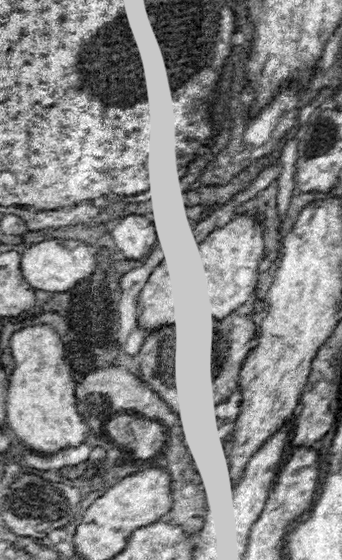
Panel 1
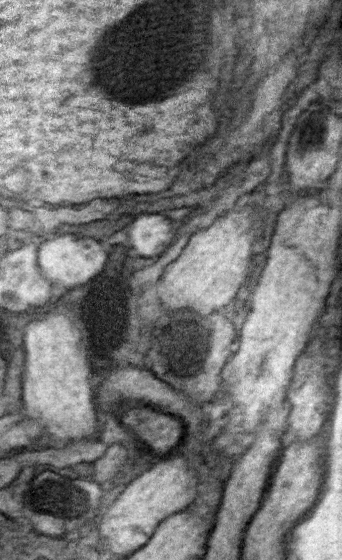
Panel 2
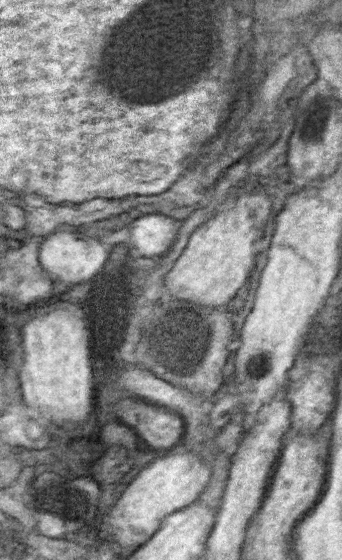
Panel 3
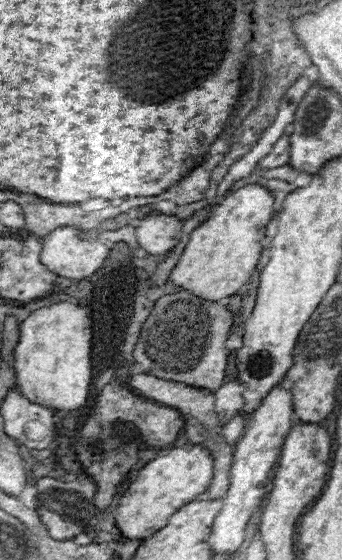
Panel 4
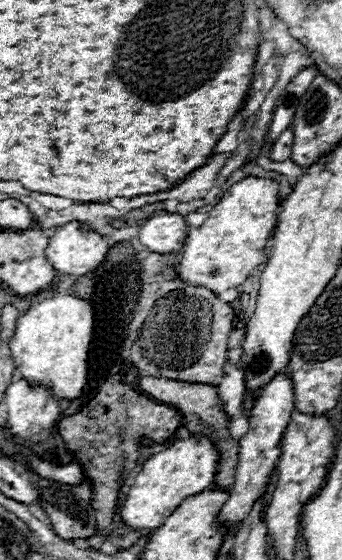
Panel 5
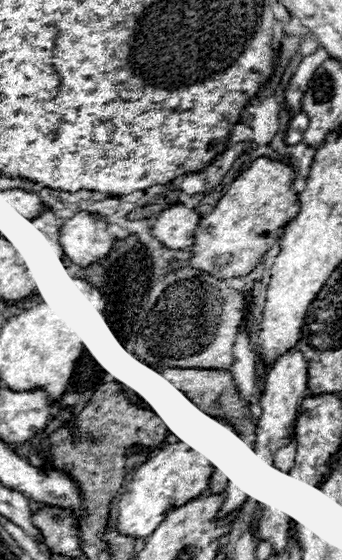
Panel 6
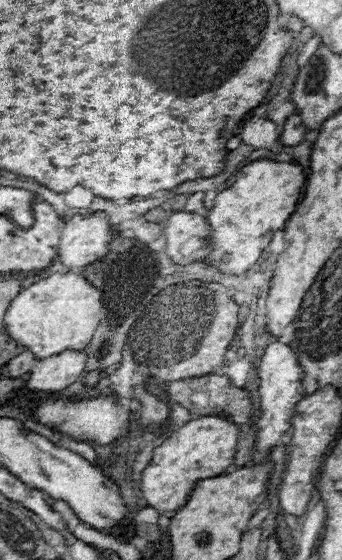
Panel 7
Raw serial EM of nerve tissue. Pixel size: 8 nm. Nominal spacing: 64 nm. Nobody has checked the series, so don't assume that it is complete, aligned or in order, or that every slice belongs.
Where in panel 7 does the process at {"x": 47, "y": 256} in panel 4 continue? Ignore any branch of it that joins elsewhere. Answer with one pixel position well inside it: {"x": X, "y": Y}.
{"x": 85, "y": 238}

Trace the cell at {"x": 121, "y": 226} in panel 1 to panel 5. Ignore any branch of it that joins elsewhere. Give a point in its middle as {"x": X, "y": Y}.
{"x": 165, "y": 234}

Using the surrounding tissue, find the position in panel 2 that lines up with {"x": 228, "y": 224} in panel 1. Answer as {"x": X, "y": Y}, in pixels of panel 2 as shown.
{"x": 211, "y": 227}

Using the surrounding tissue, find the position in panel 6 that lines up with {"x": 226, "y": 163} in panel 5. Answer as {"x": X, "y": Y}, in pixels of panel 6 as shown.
{"x": 236, "y": 152}

